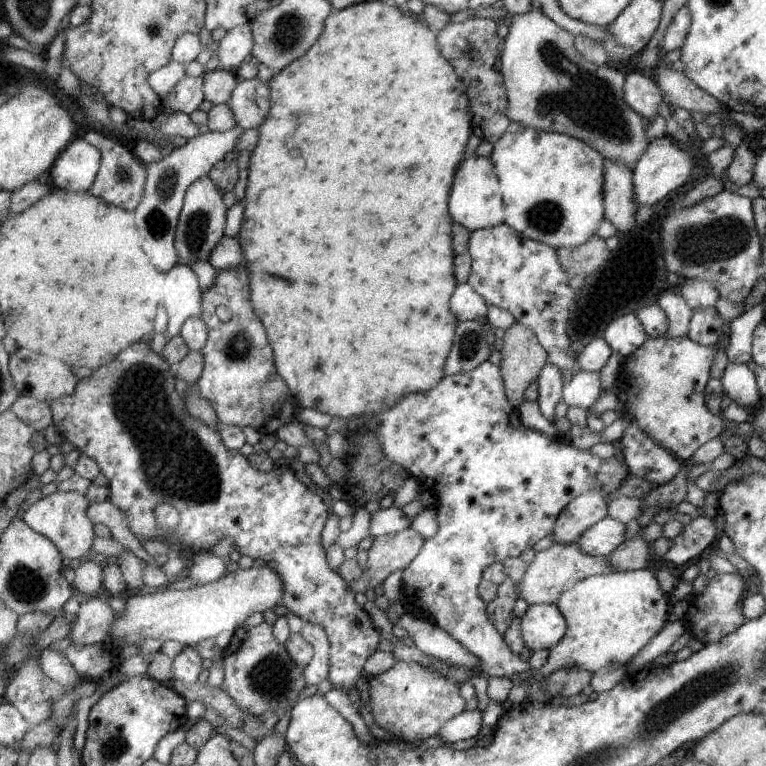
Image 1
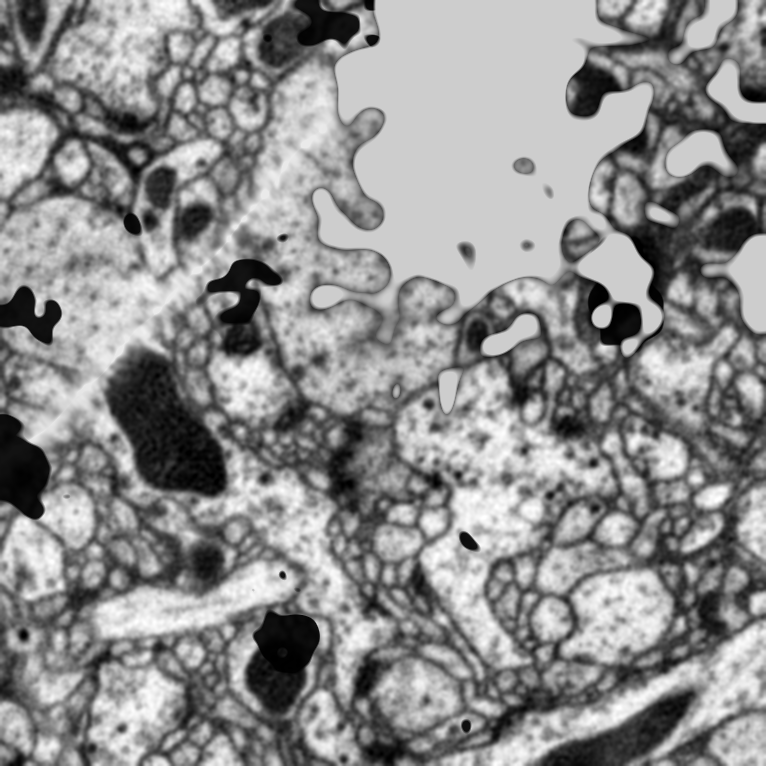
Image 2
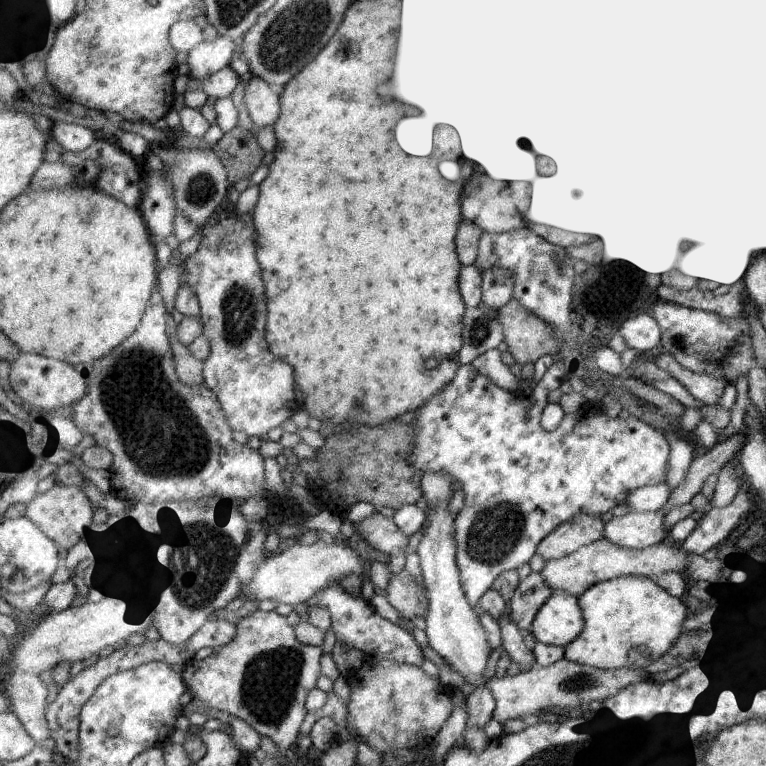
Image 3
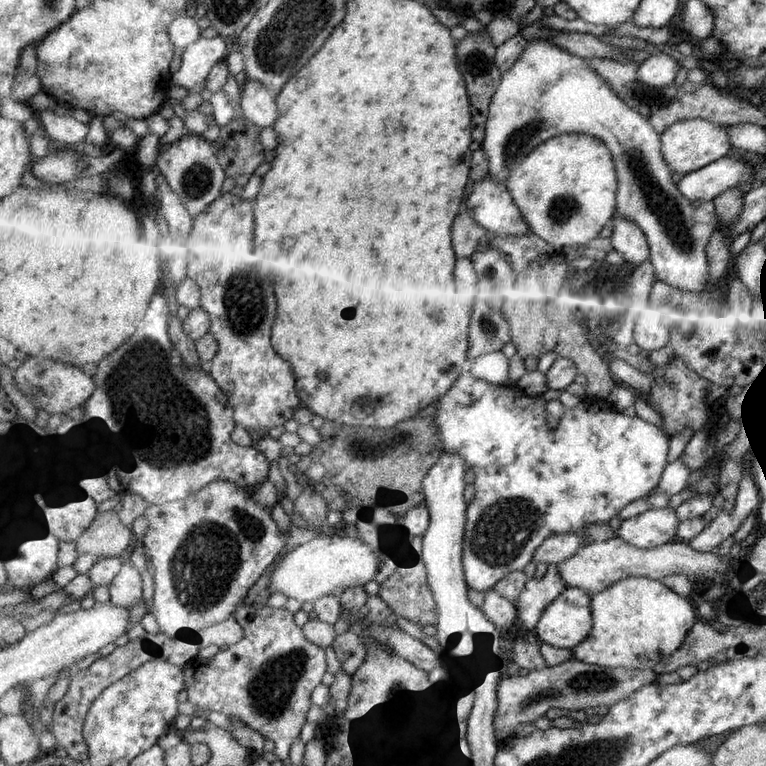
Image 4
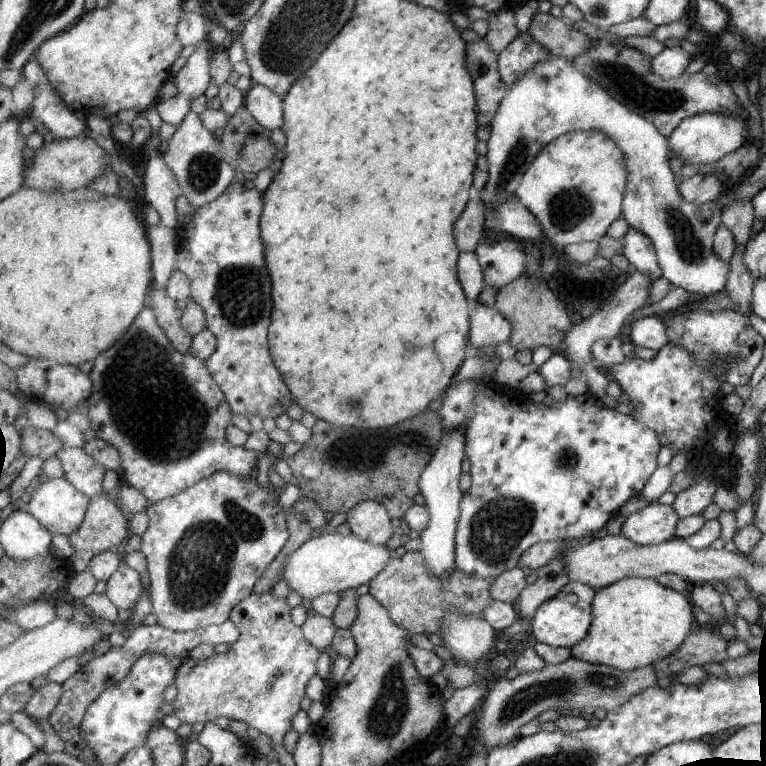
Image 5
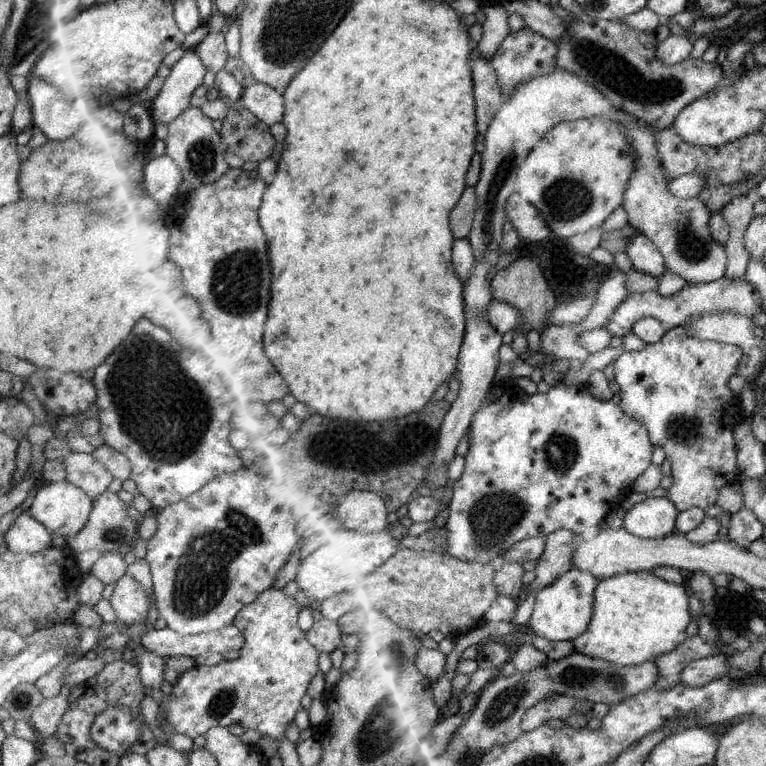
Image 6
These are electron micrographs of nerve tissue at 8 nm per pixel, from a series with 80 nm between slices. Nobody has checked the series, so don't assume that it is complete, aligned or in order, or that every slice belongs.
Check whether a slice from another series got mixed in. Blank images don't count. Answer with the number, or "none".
none

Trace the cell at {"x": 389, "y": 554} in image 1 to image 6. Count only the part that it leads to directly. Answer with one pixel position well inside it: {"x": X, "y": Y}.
{"x": 365, "y": 511}

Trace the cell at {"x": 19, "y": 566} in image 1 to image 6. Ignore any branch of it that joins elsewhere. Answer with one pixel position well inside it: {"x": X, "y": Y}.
{"x": 27, "y": 536}

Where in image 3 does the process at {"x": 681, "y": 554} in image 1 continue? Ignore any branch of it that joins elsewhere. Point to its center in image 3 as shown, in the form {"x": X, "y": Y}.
{"x": 717, "y": 524}

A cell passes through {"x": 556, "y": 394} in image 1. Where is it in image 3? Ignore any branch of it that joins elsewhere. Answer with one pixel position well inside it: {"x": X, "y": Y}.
{"x": 520, "y": 483}

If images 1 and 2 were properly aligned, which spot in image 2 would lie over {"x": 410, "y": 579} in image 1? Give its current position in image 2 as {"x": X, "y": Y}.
{"x": 415, "y": 574}

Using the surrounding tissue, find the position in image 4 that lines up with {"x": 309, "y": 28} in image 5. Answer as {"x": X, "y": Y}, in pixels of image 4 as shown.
{"x": 304, "y": 27}

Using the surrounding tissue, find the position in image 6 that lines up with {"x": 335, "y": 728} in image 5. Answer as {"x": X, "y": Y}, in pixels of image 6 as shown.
{"x": 338, "y": 735}

